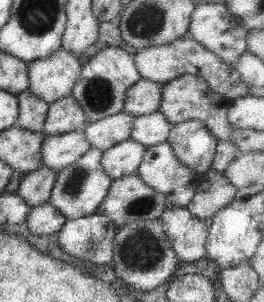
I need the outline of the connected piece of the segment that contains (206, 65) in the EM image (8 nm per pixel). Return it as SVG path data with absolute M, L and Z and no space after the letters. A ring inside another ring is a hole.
M180 36L167 45L143 48L138 50L133 58L135 69L140 77L153 83L164 84L180 75L191 74L203 78L211 91L228 100L247 96L247 85L233 67L223 63L206 47L188 36Z

